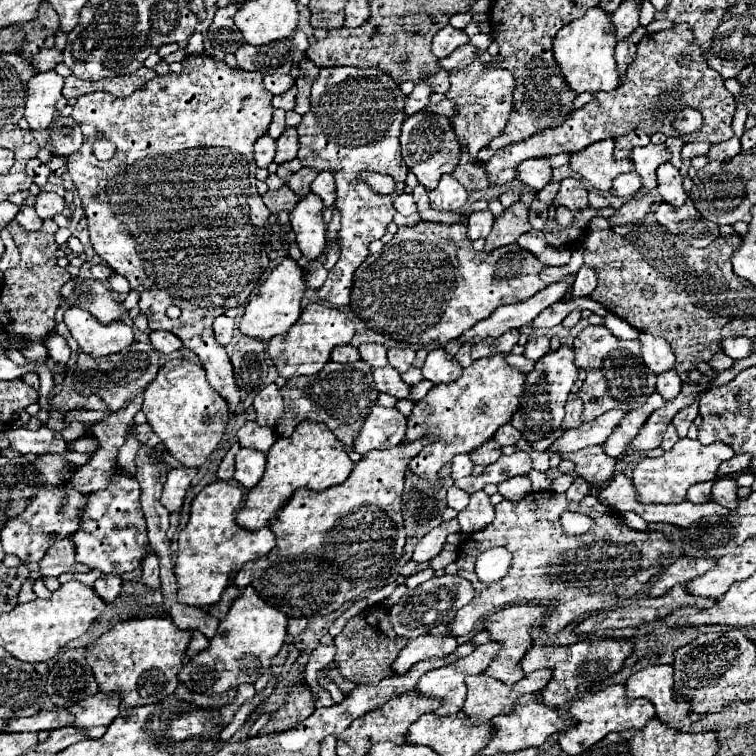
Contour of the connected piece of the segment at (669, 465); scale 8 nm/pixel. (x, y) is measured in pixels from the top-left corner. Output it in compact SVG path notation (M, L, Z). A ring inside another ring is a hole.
M679 439L673 449L665 451L657 459L641 459L633 469L633 485L637 487L637 495L641 503L681 503L685 501L685 493L695 483L715 481L719 473L719 465L731 459L735 453L729 445L715 441L713 445L701 445L699 441Z

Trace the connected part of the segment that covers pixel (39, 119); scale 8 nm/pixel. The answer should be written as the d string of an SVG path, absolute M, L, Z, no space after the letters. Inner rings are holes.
M45 71L33 75L27 83L27 105L25 105L25 119L31 129L47 129L57 111L55 103L61 97L63 77L55 71Z

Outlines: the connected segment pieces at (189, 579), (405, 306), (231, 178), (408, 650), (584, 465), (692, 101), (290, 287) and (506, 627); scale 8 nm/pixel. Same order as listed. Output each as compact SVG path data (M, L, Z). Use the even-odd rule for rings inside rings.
M229 479L229 481L215 481L215 483L207 485L193 499L189 523L183 527L183 531L179 533L179 539L177 539L179 553L177 553L177 561L175 561L175 577L179 583L179 593L177 593L179 603L195 605L195 607L205 607L205 605L217 603L221 599L221 593L231 585L237 571L247 561L255 561L255 559L267 555L275 547L275 535L271 533L269 527L259 529L259 531L247 531L235 523L235 511L241 507L243 497L245 497L245 489L235 479Z
M463 215L453 225L421 221L413 227L399 227L381 253L367 255L357 267L351 313L361 321L371 321L367 327L395 341L443 347L451 339L459 339L477 321L487 319L499 305L525 301L545 287L539 279L545 265L527 249L523 249L521 275L511 273L503 249L497 249L497 255L479 255L467 237L467 217Z
M187 55L183 59L183 71L179 75L175 75L175 73L157 75L155 79L151 79L149 83L145 83L141 89L137 89L133 95L129 95L125 99L115 99L113 95L109 95L105 91L95 91L95 93L81 95L77 99L77 103L73 105L73 119L81 125L87 143L85 143L85 147L81 147L81 151L69 155L69 159L67 159L67 171L69 171L73 183L79 191L81 205L83 205L85 217L87 217L89 239L91 239L91 245L93 245L95 253L105 261L107 267L111 267L115 273L123 275L129 281L131 289L141 295L137 307L143 315L147 315L149 329L151 331L165 329L165 331L175 333L183 341L183 345L187 349L191 349L201 359L201 365L207 371L207 381L213 385L215 391L219 391L229 401L231 413L235 413L235 409L237 409L239 391L237 391L237 385L235 385L235 379L233 379L233 367L229 363L229 357L227 357L225 349L215 341L211 323L217 315L223 315L227 309L241 307L247 301L247 297L251 295L251 291L255 289L257 279L261 279L261 275L269 267L269 259L263 251L263 227L265 227L267 217L271 213L265 207L261 195L257 193L257 187L255 187L255 183L257 183L255 169L257 169L257 165L253 161L253 143L267 131L267 127L271 123L271 115L273 115L273 105L271 105L273 95L269 95L261 87L261 81L263 81L261 73L247 73L243 69L231 69L225 61L215 61L213 57L207 57L207 55ZM97 139L111 141L117 147L115 155L109 161L99 161L93 155L91 145ZM173 303L177 307L181 307L181 317L179 319L169 319L165 315L167 307L173 305Z
M425 633L417 639L409 639L409 643L401 649L393 663L395 673L405 673L415 665L417 661L431 659L431 657L445 657L457 649L457 641L451 635L445 637L435 637L431 633Z
M601 445L585 447L575 453L561 453L561 459L569 459L575 463L575 475L583 477L589 483L589 493L597 495L601 491L601 485L611 481L615 475L615 465L619 459L605 455L605 449Z
M681 25L643 37L637 45L633 61L627 67L623 85L619 85L615 91L595 93L593 101L581 109L575 109L561 127L555 127L553 131L541 131L541 135L533 135L521 143L513 143L495 151L485 165L489 185L503 187L511 183L515 179L517 163L525 159L547 157L555 153L575 153L595 141L621 137L633 129L641 129L647 135L661 131L667 137L675 137L673 129L669 127L669 119L673 119L673 115L685 105L699 109L705 121L699 131L689 135L689 141L707 141L715 145L733 137L731 119L737 107L735 97L723 87L723 77L705 65L699 47L693 43L691 29Z
M287 257L281 261L265 279L265 283L259 287L257 295L249 297L249 303L245 307L245 313L241 317L241 333L257 339L271 339L275 335L283 335L289 331L289 327L299 319L301 315L301 297L305 293L305 275L303 269L297 265L295 259Z
M525 603L525 605L511 605L507 609L501 609L497 611L491 619L487 617L485 619L485 629L491 633L493 641L499 641L503 643L503 649L499 651L499 655L493 659L493 663L487 667L487 675L491 677L497 677L501 679L503 683L517 683L519 679L525 677L525 673L521 671L521 659L525 655L525 651L533 645L533 639L531 639L531 629L537 621L541 621L549 611L543 607L543 605L533 605L533 603Z

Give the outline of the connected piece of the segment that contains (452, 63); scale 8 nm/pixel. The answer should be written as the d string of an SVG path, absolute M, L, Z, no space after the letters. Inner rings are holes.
M461 45L459 49L455 49L449 57L445 59L439 59L439 67L445 69L445 71L453 71L453 69L463 69L465 65L469 65L475 57L477 49L473 45Z

